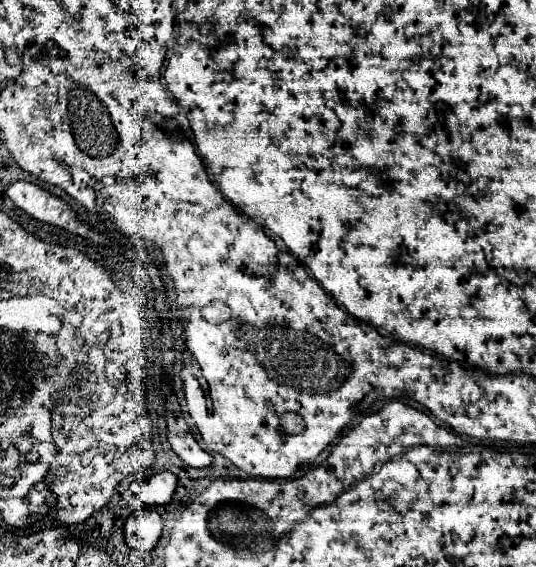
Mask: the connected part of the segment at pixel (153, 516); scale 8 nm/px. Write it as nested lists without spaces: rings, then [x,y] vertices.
[[[155,509],[135,511],[125,523],[125,541],[137,551],[151,551],[163,531],[161,515]]]

